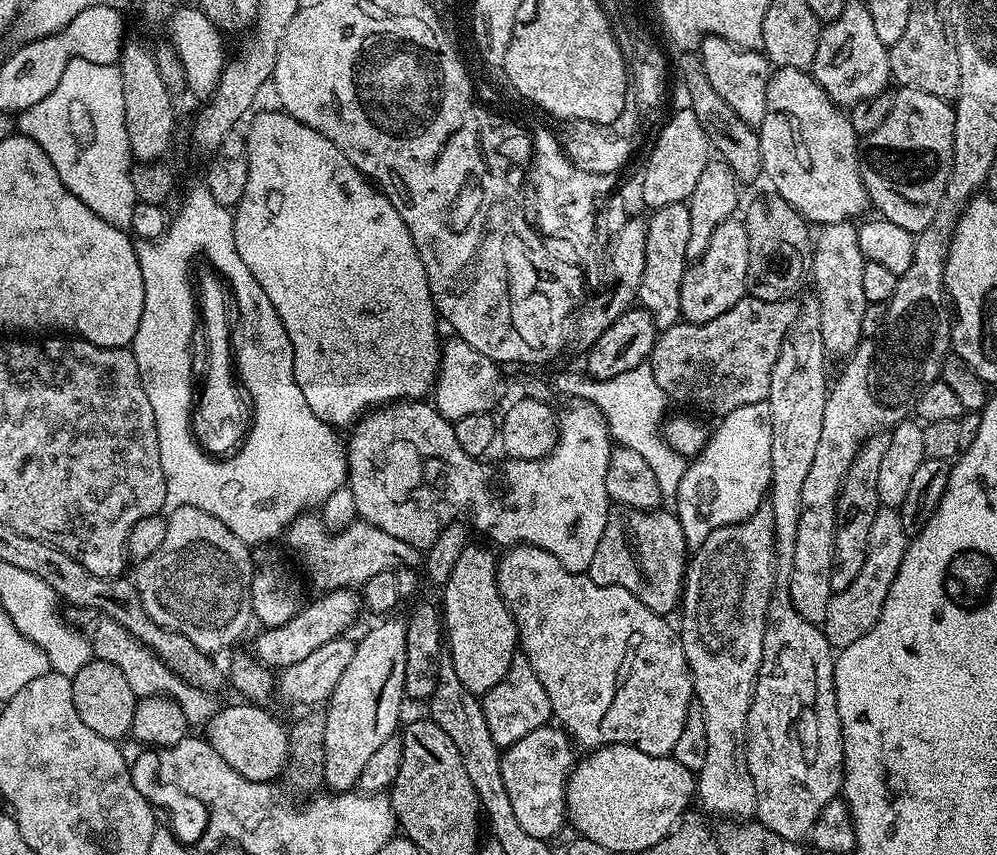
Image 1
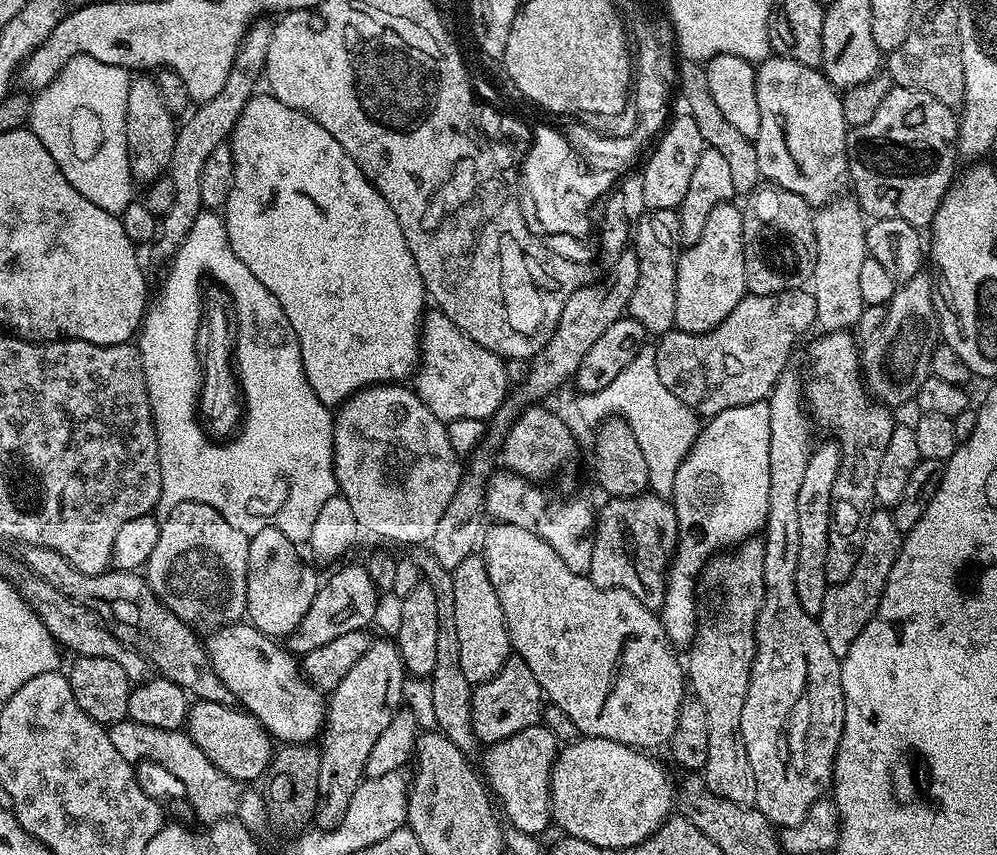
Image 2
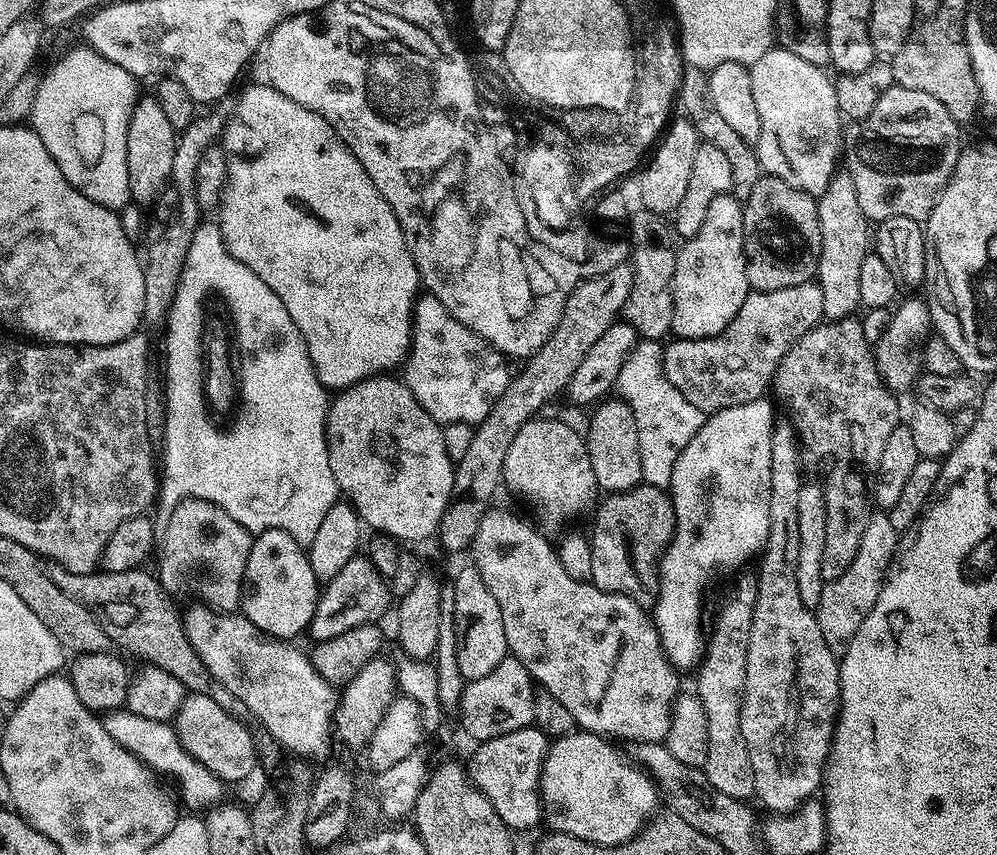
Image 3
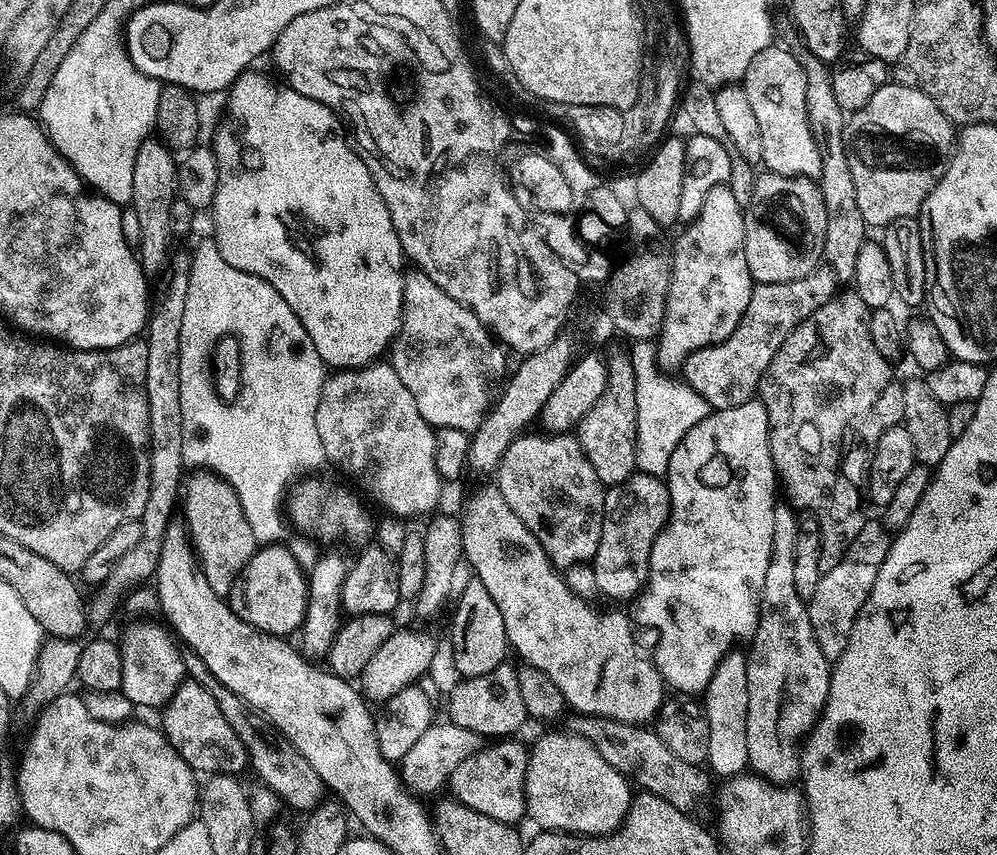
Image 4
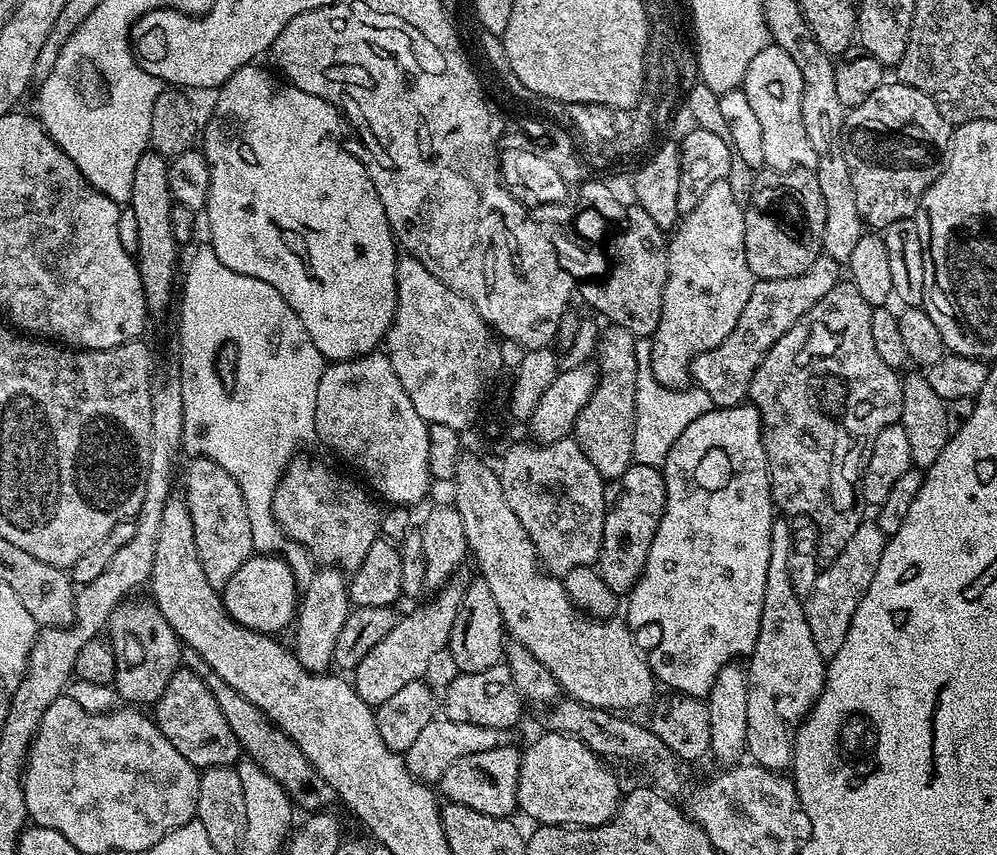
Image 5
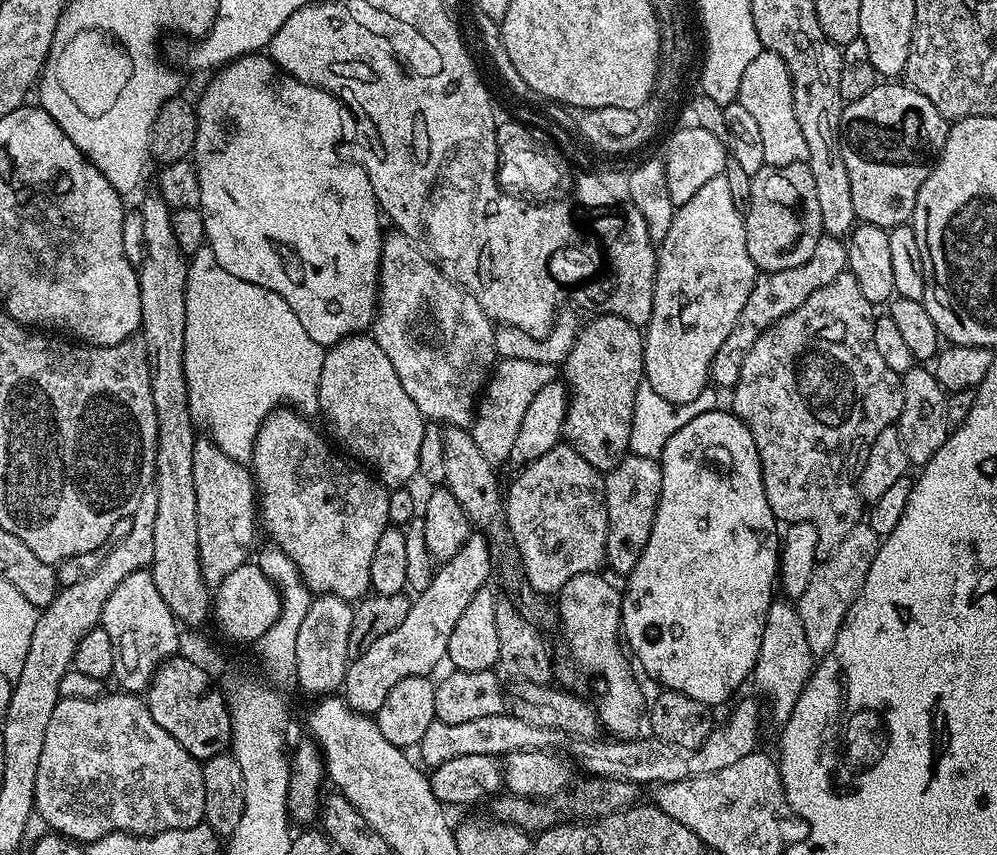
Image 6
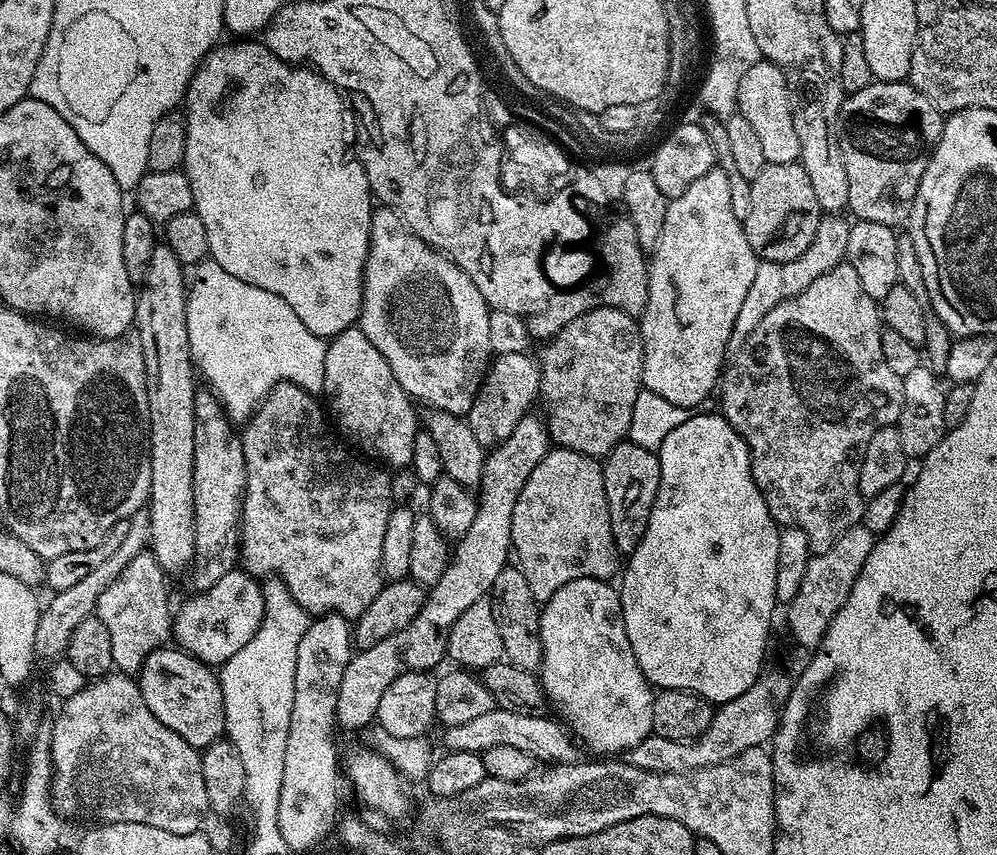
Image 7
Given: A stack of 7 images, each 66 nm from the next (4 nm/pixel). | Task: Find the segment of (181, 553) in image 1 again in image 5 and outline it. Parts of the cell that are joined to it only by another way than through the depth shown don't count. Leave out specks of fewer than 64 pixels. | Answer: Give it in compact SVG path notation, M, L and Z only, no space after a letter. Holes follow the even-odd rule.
M198 456L187 461L188 473L184 476L184 488L188 509L194 522L194 542L198 546L198 558L210 586L223 590L230 578L253 554L250 534L250 514L246 514L246 502L238 482L229 472L222 470L218 462Z

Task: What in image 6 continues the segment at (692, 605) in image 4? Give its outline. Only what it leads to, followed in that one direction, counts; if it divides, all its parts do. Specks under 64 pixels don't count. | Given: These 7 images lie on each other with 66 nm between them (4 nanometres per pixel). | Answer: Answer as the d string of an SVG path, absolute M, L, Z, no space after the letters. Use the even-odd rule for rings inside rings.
M717 410L698 414L670 442L666 442L664 453L658 457L662 470L662 494L658 498L658 510L654 514L654 526L650 530L650 542L646 542L646 550L642 550L642 558L638 558L638 566L626 578L628 585L622 588L622 618L620 627L627 647L632 647L631 655L636 655L635 663L640 663L639 671L657 680L669 692L690 694L690 698L698 698L698 702L709 706L727 705L737 695L736 691L744 684L744 679L751 677L756 670L758 650L762 650L762 630L766 630L766 614L774 599L774 589L778 584L778 565L780 562L781 533L776 532L778 521L770 510L770 502L766 502L766 490L762 482L762 470L758 450L754 446L754 438L750 430L730 410Z

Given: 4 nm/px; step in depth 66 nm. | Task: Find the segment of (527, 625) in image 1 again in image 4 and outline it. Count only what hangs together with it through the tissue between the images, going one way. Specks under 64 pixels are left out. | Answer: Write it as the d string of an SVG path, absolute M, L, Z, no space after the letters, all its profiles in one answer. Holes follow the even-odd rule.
M495 486L489 488L480 488L473 494L468 502L468 510L462 515L462 542L464 543L463 559L466 564L473 568L475 579L482 582L482 586L486 586L490 598L494 598L494 602L498 605L498 610L502 614L502 626L506 626L506 638L508 639L509 649L513 653L517 652L521 656L523 663L530 668L537 668L550 678L551 682L562 692L562 698L565 699L567 707L573 713L581 716L601 716L602 718L617 720L623 724L647 725L649 722L655 721L656 716L660 713L660 708L664 705L666 699L666 685L660 671L656 669L656 661L651 655L644 656L642 649L636 645L636 636L632 633L632 624L628 621L628 616L624 612L611 612L608 608L595 608L581 593L573 590L568 583L564 581L563 575L558 571L552 559L546 554L546 550L542 550L542 546L538 542L538 538L534 538L534 534L530 534L530 530L526 530L526 526L522 522L522 518L518 518L518 514L514 514L514 510L510 510L510 506L506 506L506 498L502 498L500 489Z

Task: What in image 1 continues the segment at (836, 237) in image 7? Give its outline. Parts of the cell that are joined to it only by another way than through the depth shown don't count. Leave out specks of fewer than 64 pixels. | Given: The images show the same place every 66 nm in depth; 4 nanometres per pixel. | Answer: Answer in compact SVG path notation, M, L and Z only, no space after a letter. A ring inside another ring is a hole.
M745 295L726 314L718 314L710 322L681 322L665 328L657 335L650 357L654 382L662 386L669 401L689 404L715 418L767 400L774 362L778 362L782 342L799 313L800 306L795 299L762 302Z

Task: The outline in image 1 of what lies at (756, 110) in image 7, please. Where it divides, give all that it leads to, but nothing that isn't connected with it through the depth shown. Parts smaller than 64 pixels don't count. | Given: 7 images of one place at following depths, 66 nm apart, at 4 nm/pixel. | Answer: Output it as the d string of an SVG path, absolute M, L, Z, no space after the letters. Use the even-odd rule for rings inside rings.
M776 68L769 75L766 118L762 118L758 129L763 175L776 187L775 195L790 202L805 220L816 226L852 222L870 208L860 173L856 128L840 112L843 111L805 69Z

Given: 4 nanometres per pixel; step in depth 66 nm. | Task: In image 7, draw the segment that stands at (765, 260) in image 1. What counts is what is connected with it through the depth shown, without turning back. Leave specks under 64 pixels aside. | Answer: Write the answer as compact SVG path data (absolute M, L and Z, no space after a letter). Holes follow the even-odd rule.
M770 164L764 165L762 174L751 180L750 214L742 221L746 242L754 250L757 261L790 262L798 258L814 242L814 230L818 230L822 213L818 198L814 198L814 186L806 175L804 165Z

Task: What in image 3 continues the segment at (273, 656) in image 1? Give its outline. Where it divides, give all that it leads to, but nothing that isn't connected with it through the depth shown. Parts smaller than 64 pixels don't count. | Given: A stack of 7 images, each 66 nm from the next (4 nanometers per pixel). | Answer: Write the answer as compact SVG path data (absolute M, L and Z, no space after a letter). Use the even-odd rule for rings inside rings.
M357 554L338 570L335 577L323 585L310 625L310 636L316 642L329 640L338 638L338 634L346 634L346 630L354 630L354 626L379 621L379 616L393 600L389 581L373 566L367 555Z

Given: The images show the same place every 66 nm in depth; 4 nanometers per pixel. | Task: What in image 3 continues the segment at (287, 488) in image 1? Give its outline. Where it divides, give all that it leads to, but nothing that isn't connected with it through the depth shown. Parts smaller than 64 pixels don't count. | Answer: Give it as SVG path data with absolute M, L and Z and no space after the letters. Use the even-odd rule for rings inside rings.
M204 222L200 226L204 232L198 229L200 236L194 234L194 242L190 246L190 254L186 254L180 285L176 291L176 297L172 303L171 311L168 312L166 321L168 342L164 348L168 354L168 396L166 392L164 438L162 441L164 464L162 460L162 477L158 482L158 503L154 508L154 523L157 533L162 534L166 530L166 526L170 522L170 514L174 514L178 502L188 500L193 496L199 500L214 502L219 508L226 510L226 514L230 514L230 518L234 518L234 522L238 522L243 528L248 529L253 534L259 534L268 528L277 528L278 530L286 530L286 534L290 534L290 538L294 538L294 542L309 546L314 542L315 535L322 524L322 520L326 517L327 511L338 502L338 489L334 478L334 470L330 470L328 439L324 433L324 423L328 421L329 393L324 385L321 384L318 374L314 370L312 359L308 353L308 344L302 338L298 326L294 326L294 318L290 318L290 314L286 314L286 306L282 306L282 298L278 298L278 294L274 294L274 290L270 290L270 286L266 286L266 282L262 282L262 278L258 278L258 274L254 274L254 270L250 270L250 266L242 266L242 262L238 262L230 255L228 247L224 244L222 234L216 236L216 233L220 231L219 223ZM209 290L223 293L228 301L231 301L232 308L236 308L236 312L244 312L244 324L260 324L260 348L256 348L256 344L252 344L252 348L248 348L248 352L260 352L260 356L264 356L264 360L252 360L252 392L248 392L248 404L244 404L244 444L236 444L236 436L221 435L218 426L208 423L204 416L203 400L200 394L200 304L201 299Z

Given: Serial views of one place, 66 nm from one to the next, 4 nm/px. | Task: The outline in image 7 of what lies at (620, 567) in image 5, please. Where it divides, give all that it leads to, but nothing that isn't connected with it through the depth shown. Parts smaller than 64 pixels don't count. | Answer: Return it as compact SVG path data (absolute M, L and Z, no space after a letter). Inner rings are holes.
M622 442L603 457L606 502L610 506L610 530L614 534L616 549L630 554L642 542L646 526L650 522L650 510L658 494L660 458L651 448L643 448L631 442Z

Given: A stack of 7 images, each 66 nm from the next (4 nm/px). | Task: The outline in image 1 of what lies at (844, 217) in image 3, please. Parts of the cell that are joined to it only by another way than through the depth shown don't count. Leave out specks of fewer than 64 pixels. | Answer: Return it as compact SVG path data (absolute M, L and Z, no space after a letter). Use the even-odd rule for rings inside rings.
M852 222L843 224L825 224L819 229L820 237L815 237L814 251L810 256L810 280L816 283L814 295L820 304L822 318L822 342L825 353L829 357L841 356L847 358L855 352L862 339L862 314L866 314L869 304L865 292L862 290L862 270L866 263L864 252L860 248L860 233L857 225Z

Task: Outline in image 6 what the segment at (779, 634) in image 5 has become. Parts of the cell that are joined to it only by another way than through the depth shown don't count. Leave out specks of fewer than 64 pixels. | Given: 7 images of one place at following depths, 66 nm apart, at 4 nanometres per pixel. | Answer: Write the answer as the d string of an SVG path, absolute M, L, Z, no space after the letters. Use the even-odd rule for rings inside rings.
M784 598L773 599L766 614L766 630L762 630L762 650L758 650L754 681L760 687L759 695L766 701L767 711L768 708L772 711L777 725L783 726L790 718L794 702L798 702L802 690L807 686L813 667L814 657L806 643L806 634L802 631L802 620L798 618L795 603Z

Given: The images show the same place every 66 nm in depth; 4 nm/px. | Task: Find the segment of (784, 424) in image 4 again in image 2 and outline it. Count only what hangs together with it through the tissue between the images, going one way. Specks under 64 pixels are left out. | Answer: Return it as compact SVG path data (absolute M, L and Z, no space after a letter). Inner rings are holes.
M848 330L820 334L808 348L808 356L812 359L808 368L812 377L802 388L811 419L819 427L821 424L824 428L832 428L835 443L840 445L840 469L832 491L832 529L826 546L826 582L830 586L846 582L854 566L858 566L866 526L877 507L874 478L878 478L882 454L886 454L890 434L898 423L897 417L892 417L893 409L870 395L862 375L862 352L858 344L856 348L857 337L852 335Z

